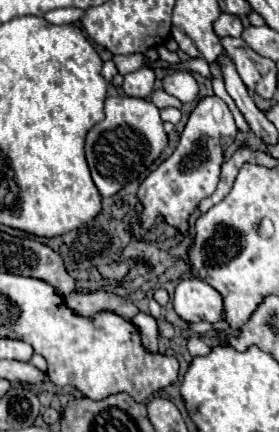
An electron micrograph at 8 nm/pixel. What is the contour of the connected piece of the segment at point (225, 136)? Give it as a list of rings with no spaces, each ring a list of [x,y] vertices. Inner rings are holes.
[[[214,96],[206,97],[198,102],[192,110],[184,132],[180,134],[180,142],[170,158],[166,158],[148,178],[140,184],[136,196],[142,204],[138,214],[138,224],[148,230],[156,216],[164,216],[164,220],[180,230],[184,236],[188,234],[190,214],[198,208],[200,200],[210,196],[220,182],[220,168],[224,162],[226,148],[234,142],[238,128],[232,112],[226,103]]]

